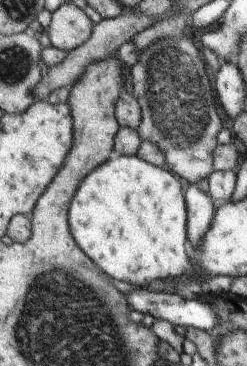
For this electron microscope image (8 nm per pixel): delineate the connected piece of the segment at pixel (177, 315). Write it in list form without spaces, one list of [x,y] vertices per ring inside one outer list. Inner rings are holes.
[[[141,288],[127,295],[127,303],[133,307],[133,311],[143,316],[151,315],[155,319],[169,321],[174,326],[213,331],[221,323],[219,315],[207,305],[206,298],[185,299],[181,295]]]

